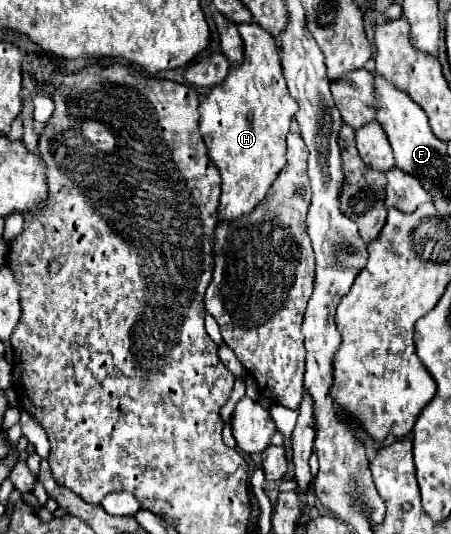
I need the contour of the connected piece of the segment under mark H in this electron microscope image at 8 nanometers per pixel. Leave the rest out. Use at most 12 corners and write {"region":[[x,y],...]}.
{"region":[[275,40],[245,62],[199,106],[219,222],[265,200],[297,104]]}

